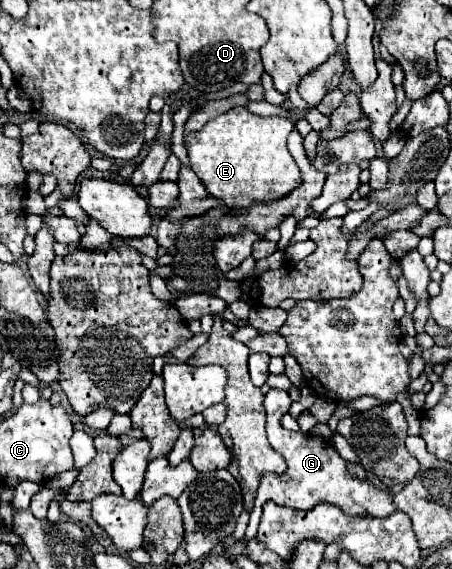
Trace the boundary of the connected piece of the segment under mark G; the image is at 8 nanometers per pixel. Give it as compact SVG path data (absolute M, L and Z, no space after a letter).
M270 389L265 395L268 441L286 459L288 471L280 477L266 475L260 481L260 489L252 513L260 515L262 505L268 501L292 509L302 509L302 511L314 509L318 503L330 503L336 505L342 513L348 513L352 517L388 517L396 513L398 509L396 505L392 505L392 491L388 491L386 487L374 487L370 481L360 481L358 477L352 477L352 473L348 473L348 463L338 455L338 451L330 441L322 441L300 431L294 433L280 425L280 417L288 412L291 404L292 399L286 391Z

